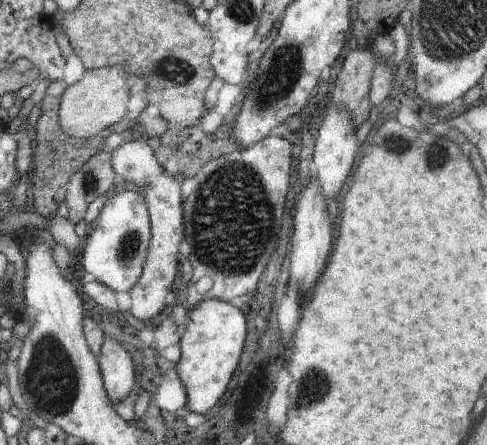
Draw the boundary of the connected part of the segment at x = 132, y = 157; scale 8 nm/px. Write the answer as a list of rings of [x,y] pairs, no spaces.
[[[141,138],[138,141],[126,142],[122,148],[113,150],[111,164],[121,183],[134,182],[139,185],[139,194],[146,200],[150,216],[152,237],[145,268],[137,284],[129,292],[131,314],[147,323],[163,310],[165,296],[173,288],[179,272],[179,245],[184,239],[181,183],[157,163],[153,149]]]

